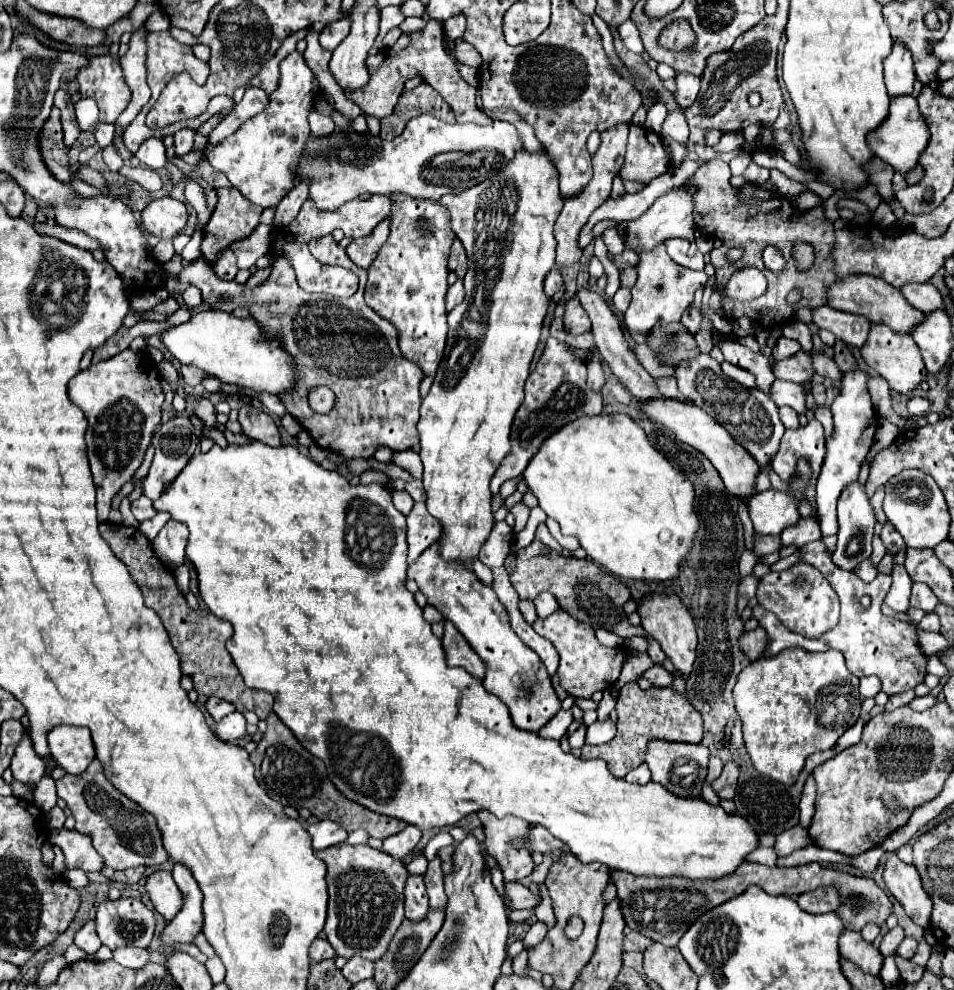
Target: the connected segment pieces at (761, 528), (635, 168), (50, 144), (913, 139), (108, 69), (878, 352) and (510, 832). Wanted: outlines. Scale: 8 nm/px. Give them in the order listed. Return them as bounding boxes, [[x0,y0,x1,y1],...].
[[748,459,812,535],[620,125,670,183],[38,111,74,183],[868,95,930,175],[76,55,130,123],[860,323,926,393],[478,811,536,881]]

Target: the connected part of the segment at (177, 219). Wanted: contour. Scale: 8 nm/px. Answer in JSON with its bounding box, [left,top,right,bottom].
[142,197,188,263]

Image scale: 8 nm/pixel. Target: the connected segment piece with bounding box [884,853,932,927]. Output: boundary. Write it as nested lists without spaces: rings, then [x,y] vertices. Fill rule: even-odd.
[[[890,853],[884,865],[884,883],[916,925],[930,925],[932,901],[928,893],[922,889],[920,875],[912,865],[900,861],[896,853]]]

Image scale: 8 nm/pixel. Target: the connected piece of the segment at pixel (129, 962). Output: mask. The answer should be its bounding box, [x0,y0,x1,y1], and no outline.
[112,947,150,969]

